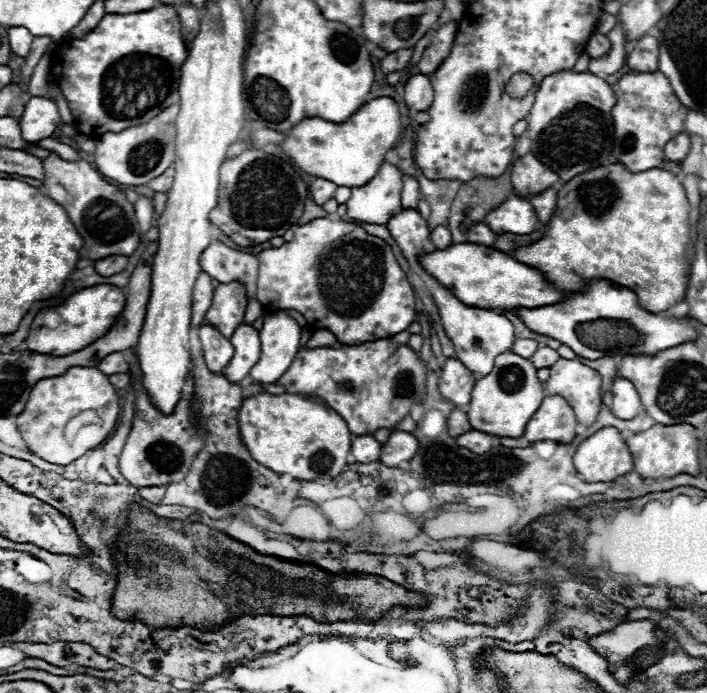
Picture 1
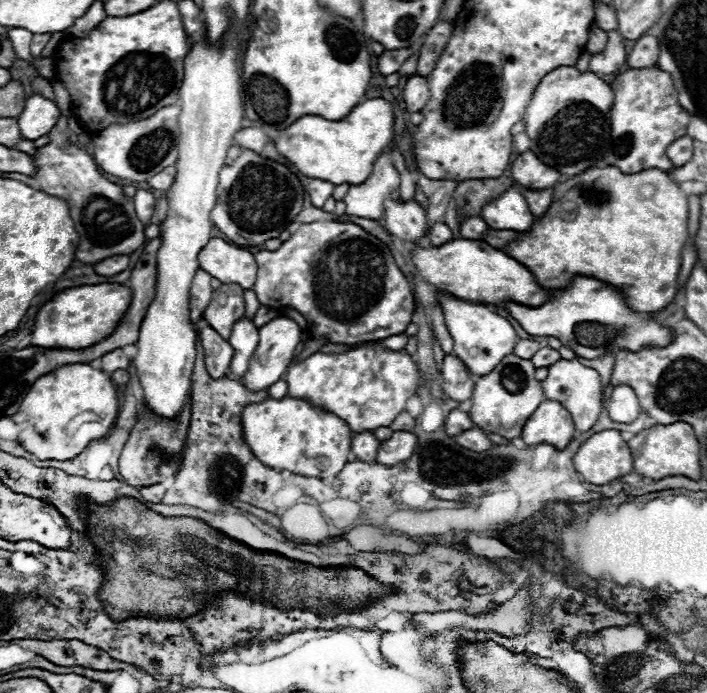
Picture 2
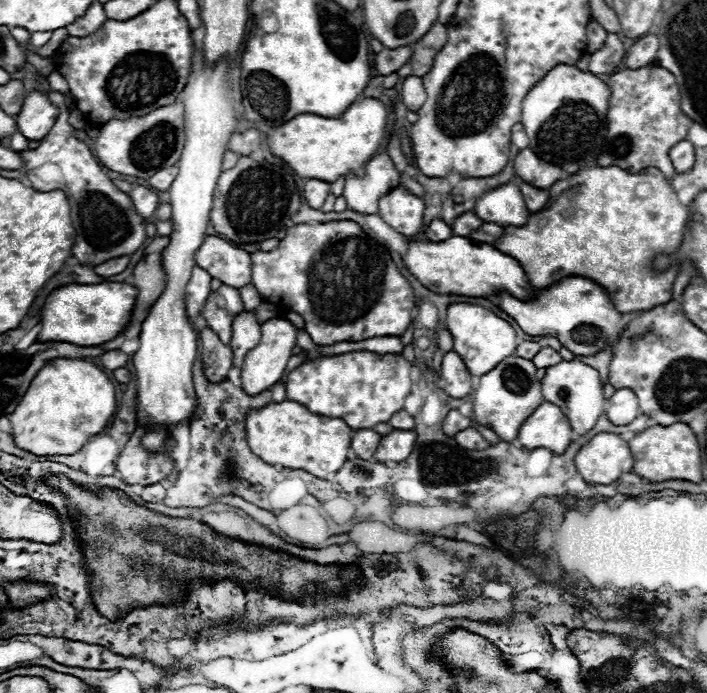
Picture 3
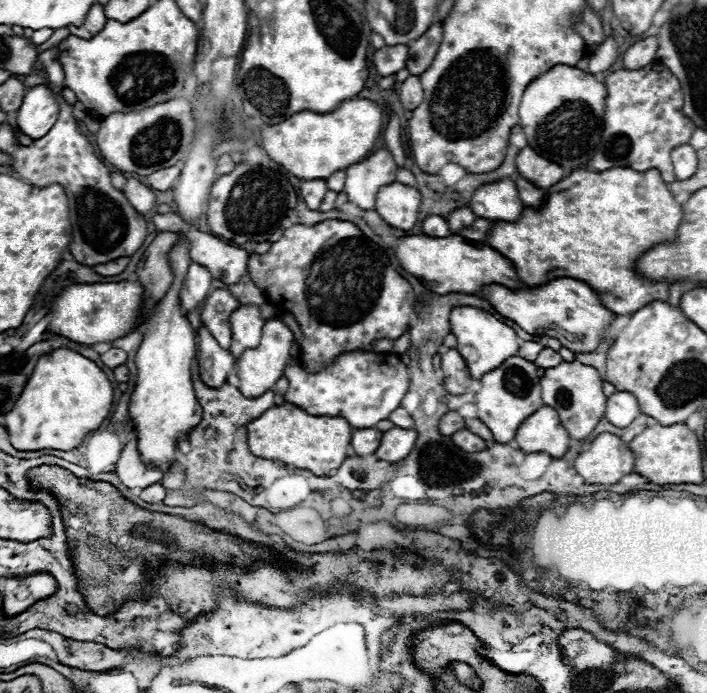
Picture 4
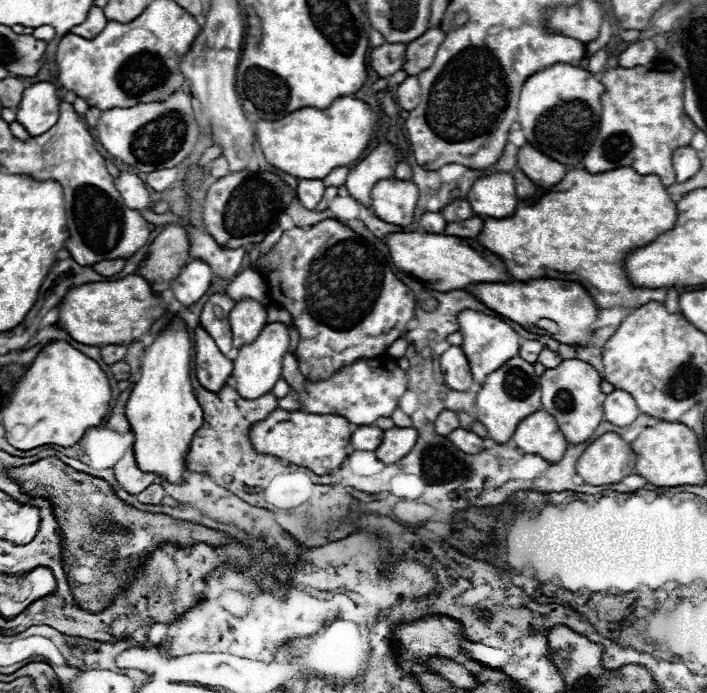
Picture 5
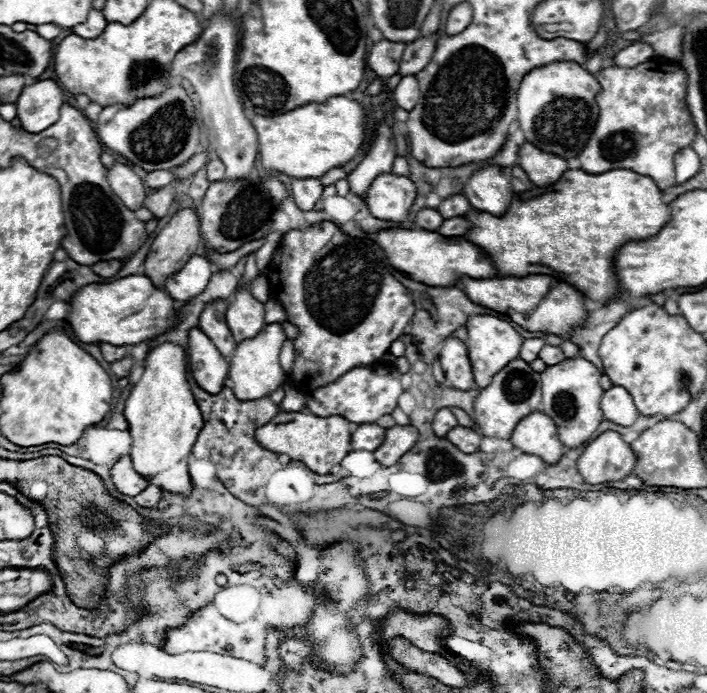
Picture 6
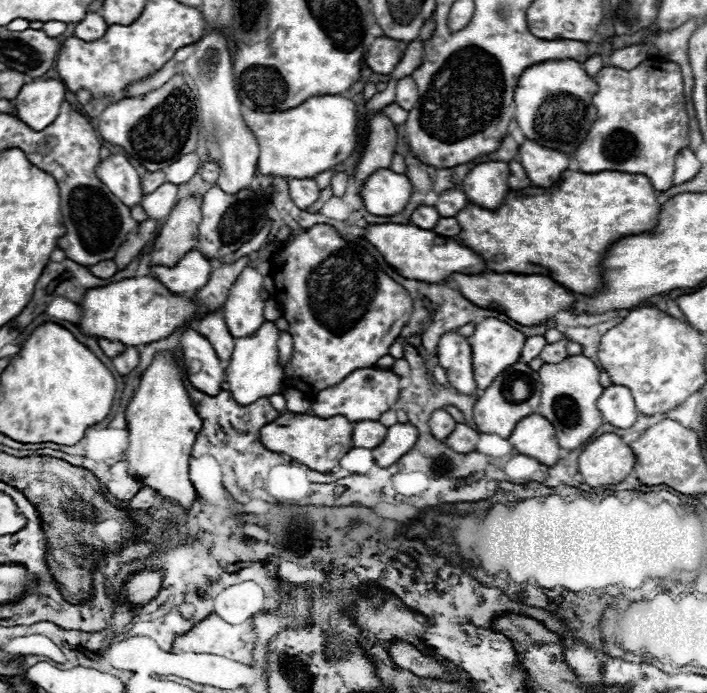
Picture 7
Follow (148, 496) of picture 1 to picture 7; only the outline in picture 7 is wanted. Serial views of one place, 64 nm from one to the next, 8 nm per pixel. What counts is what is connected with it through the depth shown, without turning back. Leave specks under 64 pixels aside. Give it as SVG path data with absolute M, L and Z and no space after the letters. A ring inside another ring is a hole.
M142 488L130 502L128 502L128 508L130 510L148 510L152 508L152 504L158 500L156 494L152 494L152 490L148 488Z

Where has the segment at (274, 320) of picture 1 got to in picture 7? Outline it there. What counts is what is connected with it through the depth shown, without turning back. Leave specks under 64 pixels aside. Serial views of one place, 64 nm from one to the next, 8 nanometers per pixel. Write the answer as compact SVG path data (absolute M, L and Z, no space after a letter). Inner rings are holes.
M264 322L252 336L236 340L230 364L226 366L226 382L230 384L230 392L240 406L254 404L256 400L278 394L282 390L284 372L282 366L278 366L278 336L280 330L272 322Z

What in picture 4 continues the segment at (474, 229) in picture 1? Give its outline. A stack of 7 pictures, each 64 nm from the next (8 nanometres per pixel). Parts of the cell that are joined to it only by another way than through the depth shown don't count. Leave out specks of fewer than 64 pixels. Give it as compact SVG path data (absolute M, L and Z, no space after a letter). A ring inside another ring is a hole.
M462 206L462 208L456 208L448 214L448 224L450 224L450 230L452 232L458 232L462 230L464 226L470 226L474 220L476 220L476 214L472 214L470 206Z

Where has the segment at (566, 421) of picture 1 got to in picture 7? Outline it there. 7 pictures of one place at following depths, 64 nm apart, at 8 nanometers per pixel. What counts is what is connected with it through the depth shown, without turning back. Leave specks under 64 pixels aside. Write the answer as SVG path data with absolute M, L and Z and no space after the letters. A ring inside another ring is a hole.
M540 414L522 418L510 434L510 444L518 454L536 458L540 464L554 466L560 458L560 446L556 442L554 426Z

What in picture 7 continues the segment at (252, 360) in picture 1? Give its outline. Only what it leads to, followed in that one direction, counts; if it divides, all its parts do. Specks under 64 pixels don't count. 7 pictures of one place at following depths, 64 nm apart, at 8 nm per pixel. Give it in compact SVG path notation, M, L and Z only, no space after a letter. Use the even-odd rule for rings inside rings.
M246 266L244 272L232 284L224 302L224 318L234 338L254 334L264 322L264 300L260 298L260 290L262 276L258 274L258 270Z

